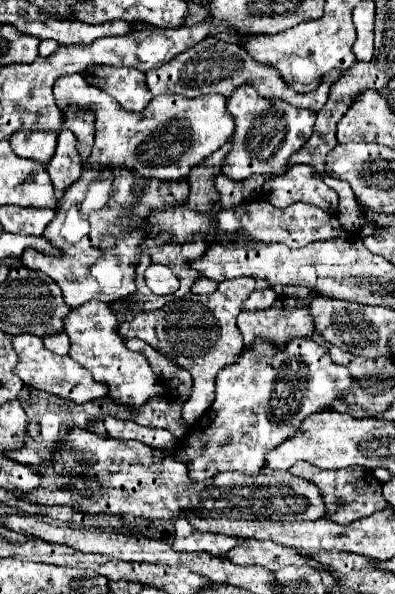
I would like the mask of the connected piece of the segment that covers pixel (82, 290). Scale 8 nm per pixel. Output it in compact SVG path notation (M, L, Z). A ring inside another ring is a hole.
M68 108L68 112L64 112L64 128L72 130L78 140L84 172L80 180L76 180L76 184L64 192L56 218L44 230L44 238L50 240L60 254L50 256L26 248L22 264L48 274L60 286L64 302L70 308L76 308L88 300L110 304L136 292L135 267L140 260L140 244L146 240L144 226L148 216L164 208L174 208L174 204L186 204L188 180L160 182L132 176L132 172L126 172L126 168L90 168L88 156L94 140L94 116L88 108Z

